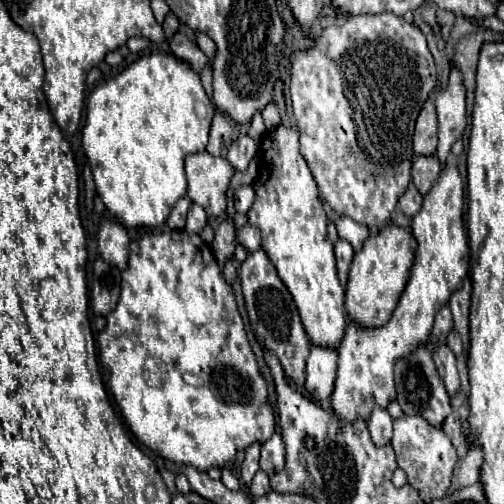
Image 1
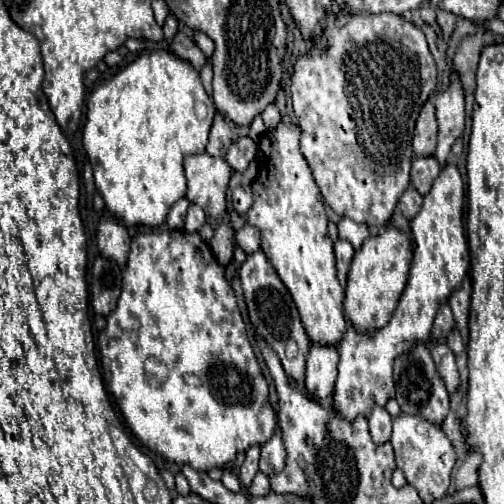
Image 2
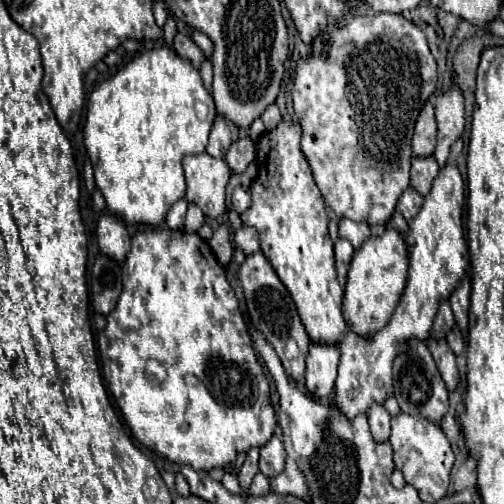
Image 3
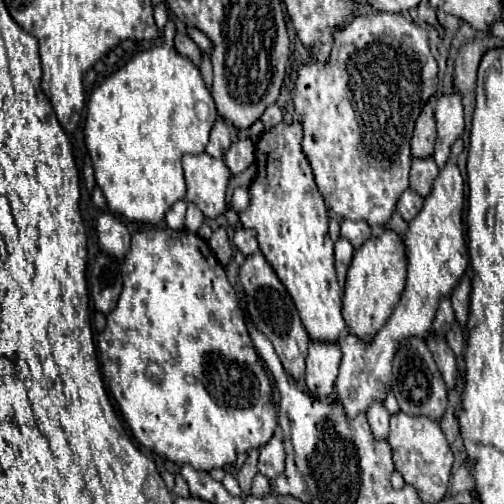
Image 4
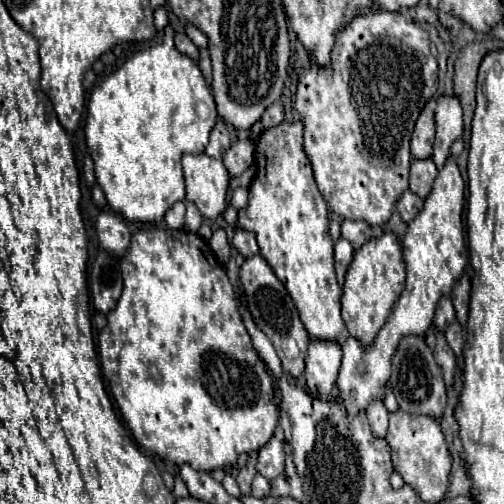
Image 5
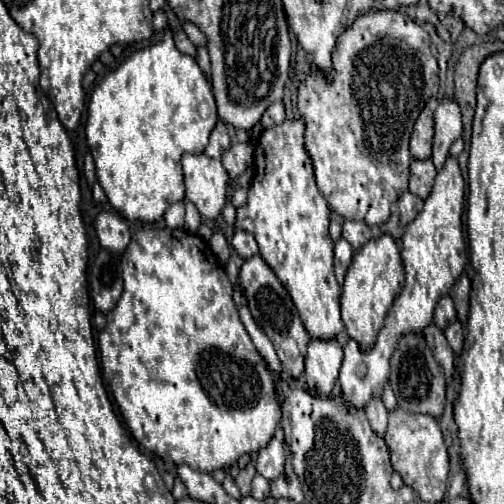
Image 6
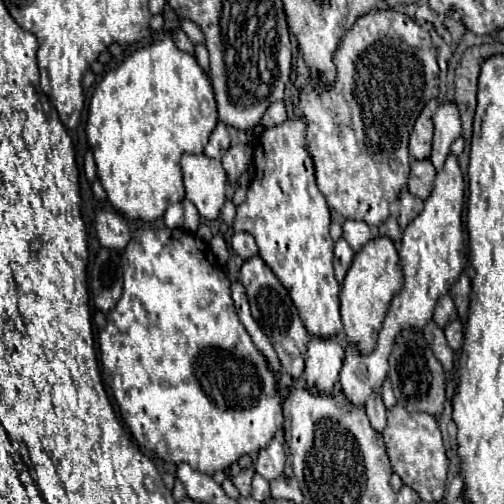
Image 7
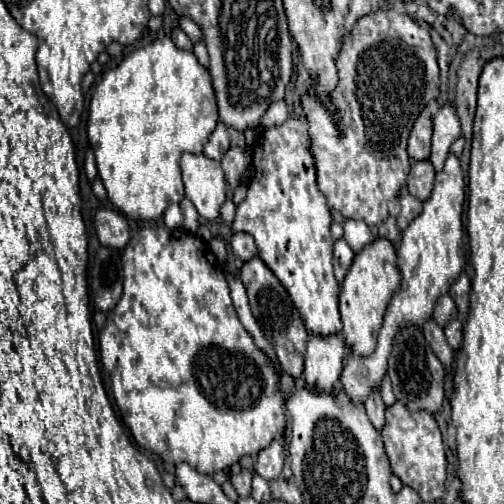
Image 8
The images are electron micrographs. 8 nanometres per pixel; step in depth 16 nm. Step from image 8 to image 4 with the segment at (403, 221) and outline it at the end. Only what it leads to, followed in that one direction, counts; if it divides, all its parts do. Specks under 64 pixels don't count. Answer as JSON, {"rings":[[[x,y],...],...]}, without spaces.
{"rings":[[[408,188],[408,190],[400,196],[400,200],[398,200],[396,208],[400,210],[402,218],[404,218],[406,222],[410,222],[410,220],[420,212],[422,204],[424,204],[424,198],[422,198],[422,196],[418,196],[416,192],[412,192],[412,188]]]}

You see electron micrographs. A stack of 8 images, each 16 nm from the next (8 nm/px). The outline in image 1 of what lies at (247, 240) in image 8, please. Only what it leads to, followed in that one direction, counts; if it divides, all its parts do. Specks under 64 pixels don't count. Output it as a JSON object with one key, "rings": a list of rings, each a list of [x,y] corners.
{"rings":[[[244,226],[244,228],[238,232],[238,242],[240,242],[248,252],[258,250],[260,244],[262,244],[260,230],[258,230],[256,226]]]}

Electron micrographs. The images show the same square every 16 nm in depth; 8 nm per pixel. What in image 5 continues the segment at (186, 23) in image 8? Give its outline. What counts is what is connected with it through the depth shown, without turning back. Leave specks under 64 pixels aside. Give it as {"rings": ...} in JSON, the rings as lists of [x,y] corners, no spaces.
{"rings":[[[186,26],[186,34],[190,36],[190,40],[198,46],[198,48],[204,48],[204,50],[208,50],[208,38],[196,28],[196,26]]]}

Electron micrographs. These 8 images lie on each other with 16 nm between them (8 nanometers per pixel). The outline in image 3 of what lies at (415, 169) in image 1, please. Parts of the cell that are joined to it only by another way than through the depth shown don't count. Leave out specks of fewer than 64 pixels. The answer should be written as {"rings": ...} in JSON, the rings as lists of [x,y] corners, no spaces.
{"rings":[[[434,156],[428,158],[412,158],[412,170],[410,170],[410,184],[422,194],[426,196],[432,188],[434,178],[438,176],[440,168]]]}

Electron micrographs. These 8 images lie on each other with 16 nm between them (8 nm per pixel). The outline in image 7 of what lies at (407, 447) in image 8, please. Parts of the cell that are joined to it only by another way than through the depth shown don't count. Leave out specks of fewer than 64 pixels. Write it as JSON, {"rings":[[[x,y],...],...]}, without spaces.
{"rings":[[[396,404],[392,410],[388,410],[384,442],[388,448],[392,470],[402,478],[402,482],[414,488],[424,502],[440,502],[446,490],[448,456],[436,418],[424,412],[406,412],[400,404]]]}

